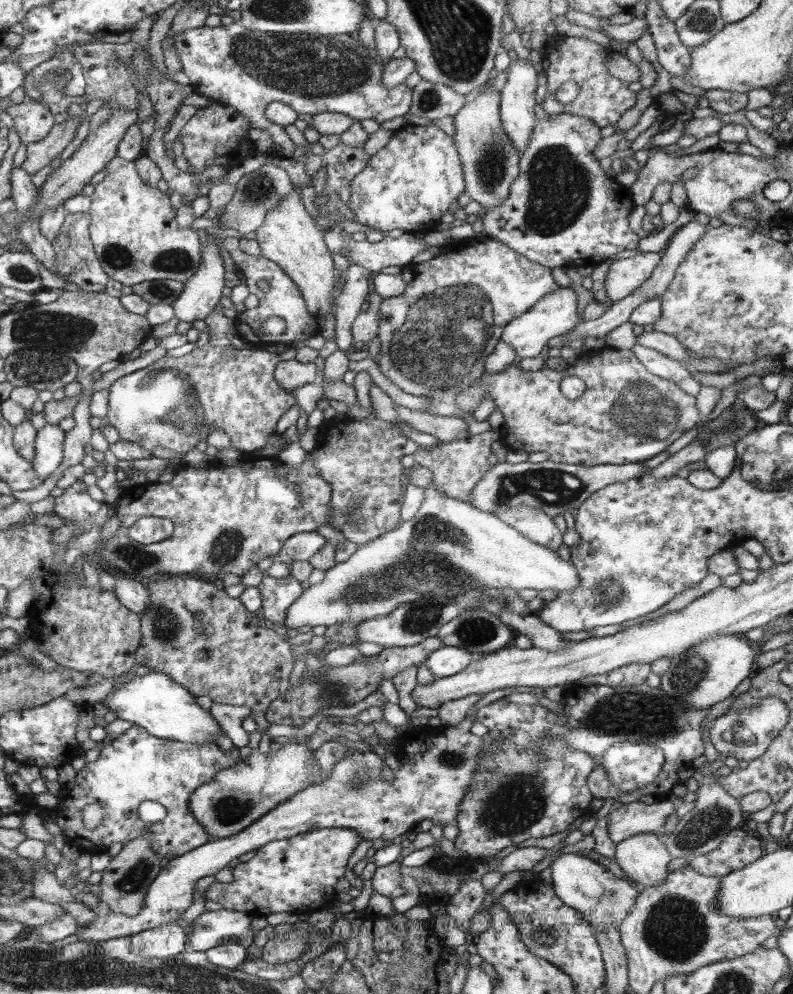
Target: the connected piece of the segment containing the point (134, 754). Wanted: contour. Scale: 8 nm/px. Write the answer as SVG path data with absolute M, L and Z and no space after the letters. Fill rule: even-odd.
M132 725L116 736L111 744L100 749L97 760L86 762L84 768L77 772L72 788L56 788L60 804L40 812L44 822L56 820L65 842L76 843L81 848L95 845L109 848L113 842L126 844L136 837L148 837L152 843L150 849L154 849L158 857L169 857L170 860L214 840L192 814L190 798L196 789L214 780L220 770L241 760L239 748L224 753L215 742L190 744L158 738L145 727ZM145 800L153 800L166 807L166 818L162 822L147 824L138 816L138 807ZM87 804L100 804L104 808L104 819L94 829L86 827L82 821L82 808Z

